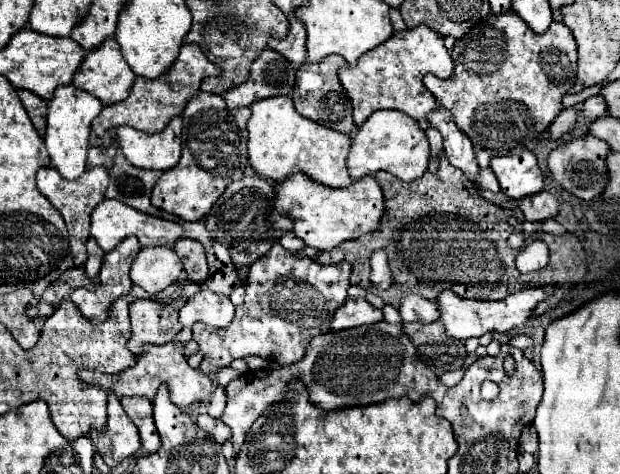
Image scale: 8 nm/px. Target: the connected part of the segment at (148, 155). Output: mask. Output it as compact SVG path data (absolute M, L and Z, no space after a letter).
M176 116L158 134L146 134L130 126L120 126L116 128L114 138L118 140L118 146L130 164L166 172L180 160L180 132L182 116Z

